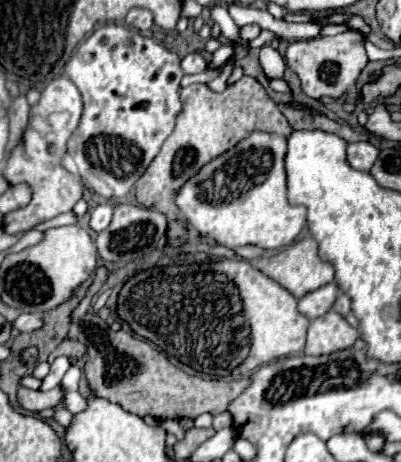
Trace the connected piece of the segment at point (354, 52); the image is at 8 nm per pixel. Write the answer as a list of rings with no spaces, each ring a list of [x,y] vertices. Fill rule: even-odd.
[[[348,30],[336,36],[318,36],[312,40],[296,40],[288,44],[286,64],[292,72],[300,78],[302,90],[310,98],[340,98],[342,94],[356,94],[356,80],[362,72],[362,68],[368,64],[366,48],[364,48],[364,36],[356,30]]]

